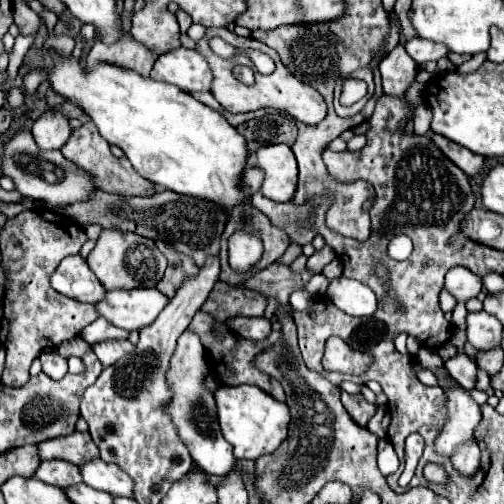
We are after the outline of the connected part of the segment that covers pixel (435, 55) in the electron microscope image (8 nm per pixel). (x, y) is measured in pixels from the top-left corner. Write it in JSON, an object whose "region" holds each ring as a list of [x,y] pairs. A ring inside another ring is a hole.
{"region":[[[420,38],[408,40],[406,42],[406,52],[414,58],[416,64],[424,64],[424,62],[430,62],[430,60],[440,60],[442,56],[448,54],[444,44],[436,44],[436,42],[420,40]]]}

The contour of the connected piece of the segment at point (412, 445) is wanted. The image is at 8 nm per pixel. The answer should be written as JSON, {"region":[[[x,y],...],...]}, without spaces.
{"region":[[[410,434],[406,438],[406,464],[404,464],[404,470],[398,478],[398,484],[400,486],[408,486],[408,482],[412,480],[414,472],[416,472],[416,464],[422,456],[422,450],[424,450],[424,440],[420,434]]]}

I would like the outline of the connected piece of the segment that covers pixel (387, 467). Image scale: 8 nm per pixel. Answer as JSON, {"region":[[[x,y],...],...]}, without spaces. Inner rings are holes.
{"region":[[[386,438],[378,442],[378,468],[384,476],[392,474],[398,468],[398,456]]]}

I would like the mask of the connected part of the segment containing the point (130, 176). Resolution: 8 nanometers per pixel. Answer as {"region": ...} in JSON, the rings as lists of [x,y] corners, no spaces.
{"region":[[[92,122],[82,124],[80,128],[72,130],[70,140],[64,144],[62,154],[72,160],[74,164],[78,164],[80,168],[84,168],[86,172],[92,172],[92,176],[96,176],[96,184],[100,184],[102,190],[106,192],[114,192],[114,194],[124,194],[124,196],[148,196],[152,194],[154,184],[144,180],[130,164],[128,158],[116,158],[110,152],[108,142],[96,132],[96,126]]]}

